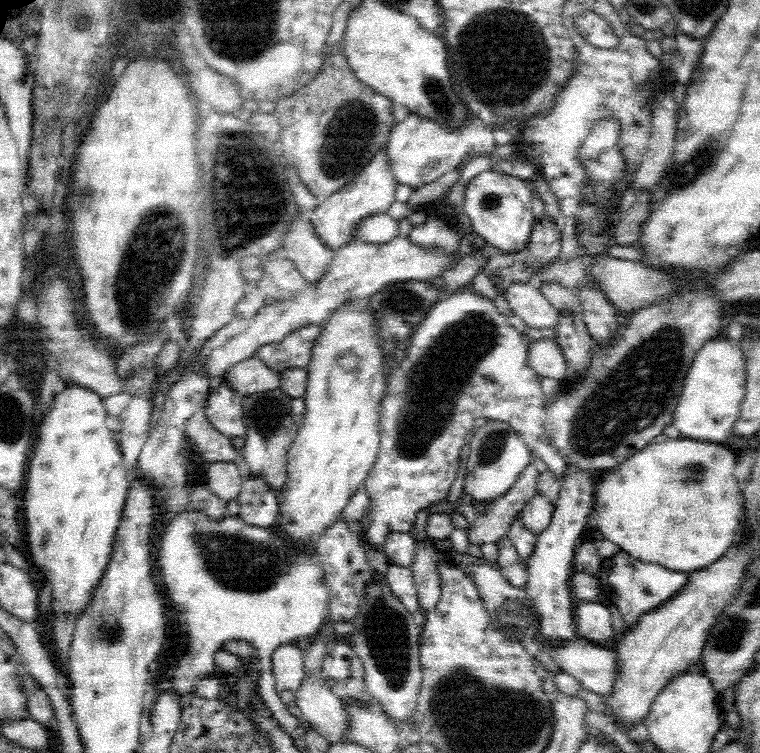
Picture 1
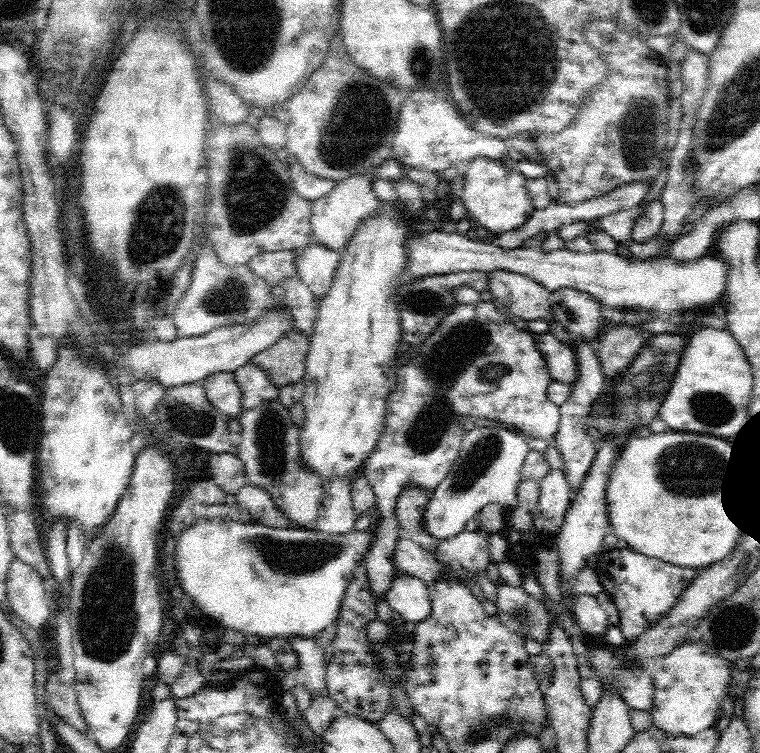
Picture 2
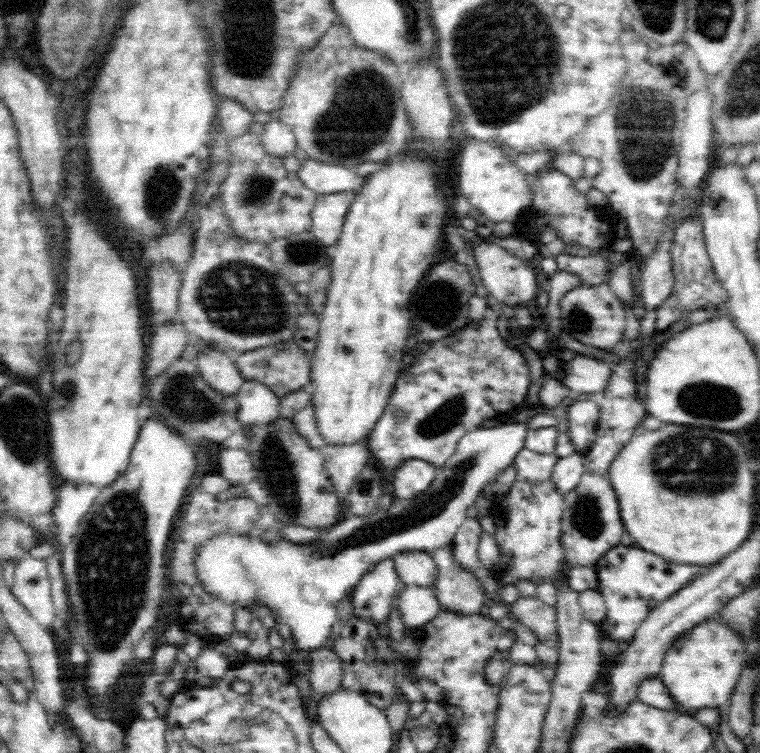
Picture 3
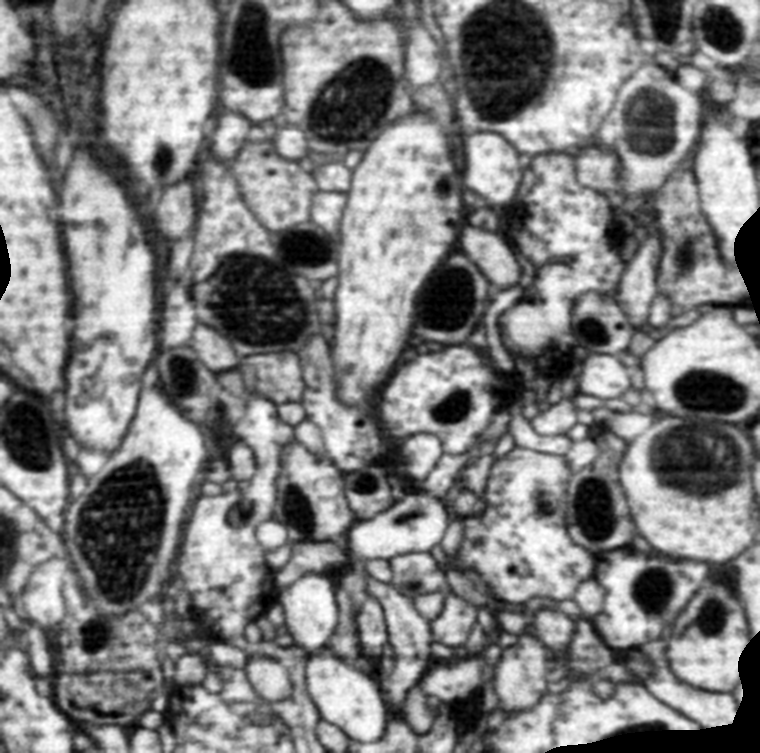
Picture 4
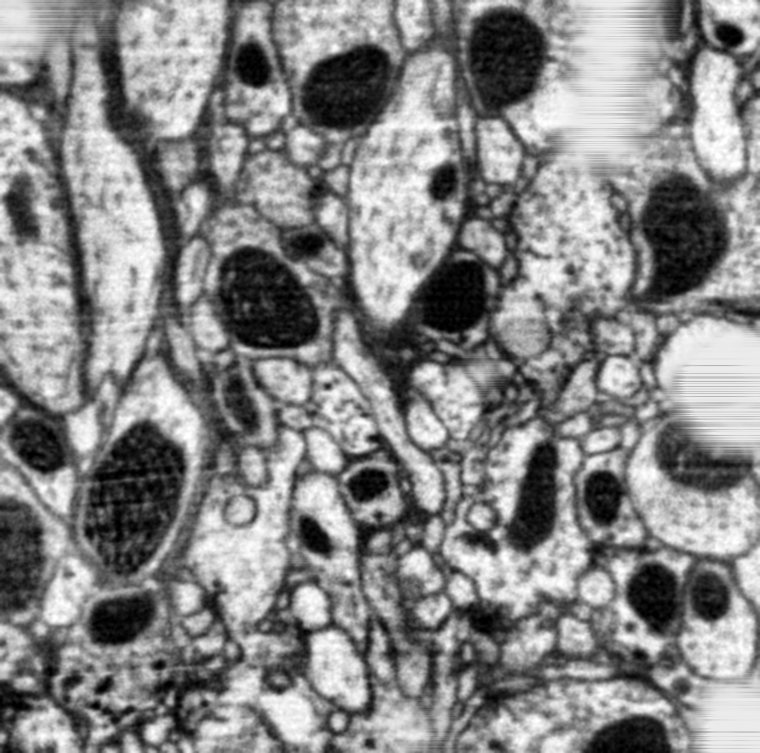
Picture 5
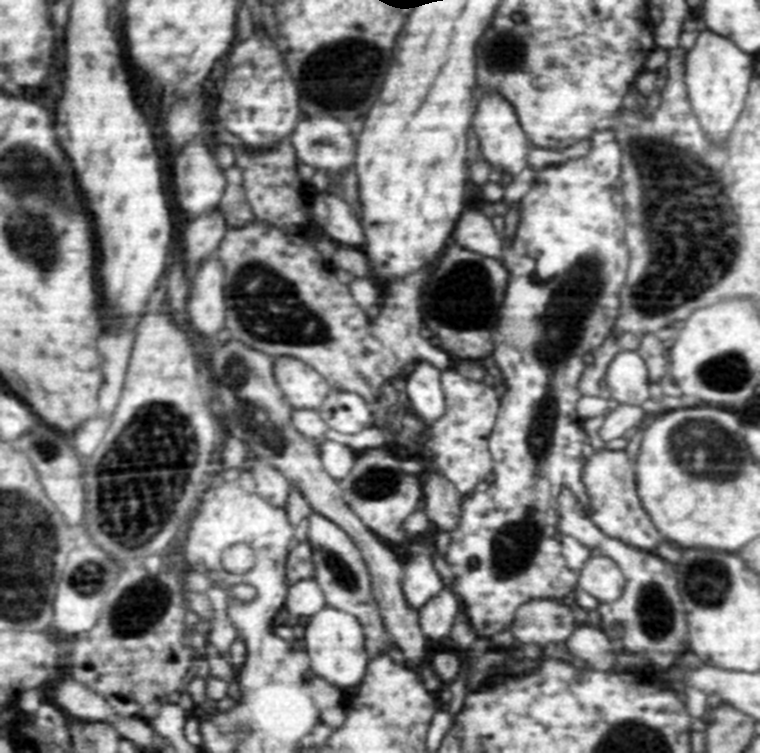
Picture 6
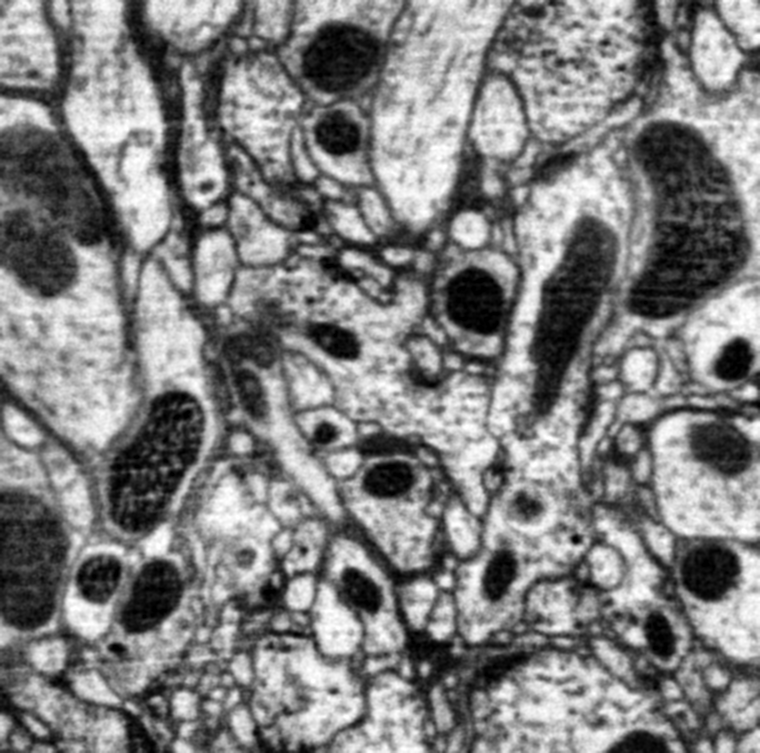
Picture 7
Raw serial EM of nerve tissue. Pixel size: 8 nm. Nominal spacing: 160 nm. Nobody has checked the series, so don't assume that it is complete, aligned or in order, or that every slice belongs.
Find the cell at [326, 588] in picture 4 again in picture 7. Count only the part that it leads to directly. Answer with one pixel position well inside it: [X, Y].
[301, 591]

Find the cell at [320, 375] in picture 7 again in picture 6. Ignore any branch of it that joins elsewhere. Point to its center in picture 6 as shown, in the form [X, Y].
[303, 387]

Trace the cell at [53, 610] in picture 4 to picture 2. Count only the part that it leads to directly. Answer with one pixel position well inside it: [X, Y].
[29, 599]

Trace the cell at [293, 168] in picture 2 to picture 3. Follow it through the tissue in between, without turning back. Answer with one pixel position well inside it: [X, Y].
[323, 179]

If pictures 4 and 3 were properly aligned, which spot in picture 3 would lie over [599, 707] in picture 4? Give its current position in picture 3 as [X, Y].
[599, 707]

